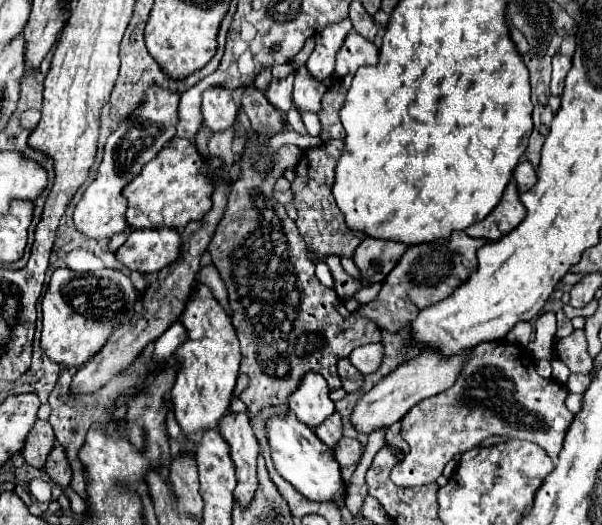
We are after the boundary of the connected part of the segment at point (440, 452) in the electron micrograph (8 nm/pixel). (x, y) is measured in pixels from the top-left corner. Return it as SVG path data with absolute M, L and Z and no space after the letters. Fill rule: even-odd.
M506 339L480 343L470 351L450 389L420 401L402 417L402 439L410 445L410 453L392 469L390 479L398 487L430 485L454 455L478 447L482 439L492 435L536 443L556 461L574 419L564 405L566 397L564 385L536 373L528 349Z

